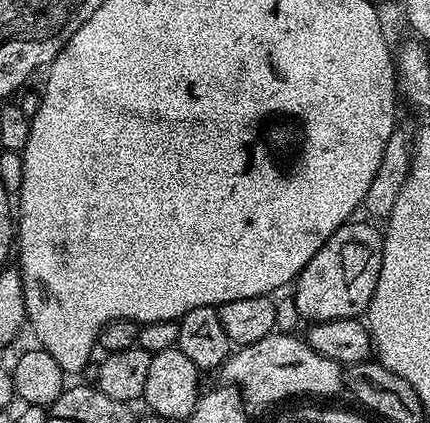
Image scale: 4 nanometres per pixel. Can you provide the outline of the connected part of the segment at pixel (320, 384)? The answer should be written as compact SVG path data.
M274 332L251 344L234 349L224 366L220 367L228 385L240 389L246 403L269 406L284 398L300 394L337 394L343 390L343 367L333 358L323 356L311 348L304 337Z

